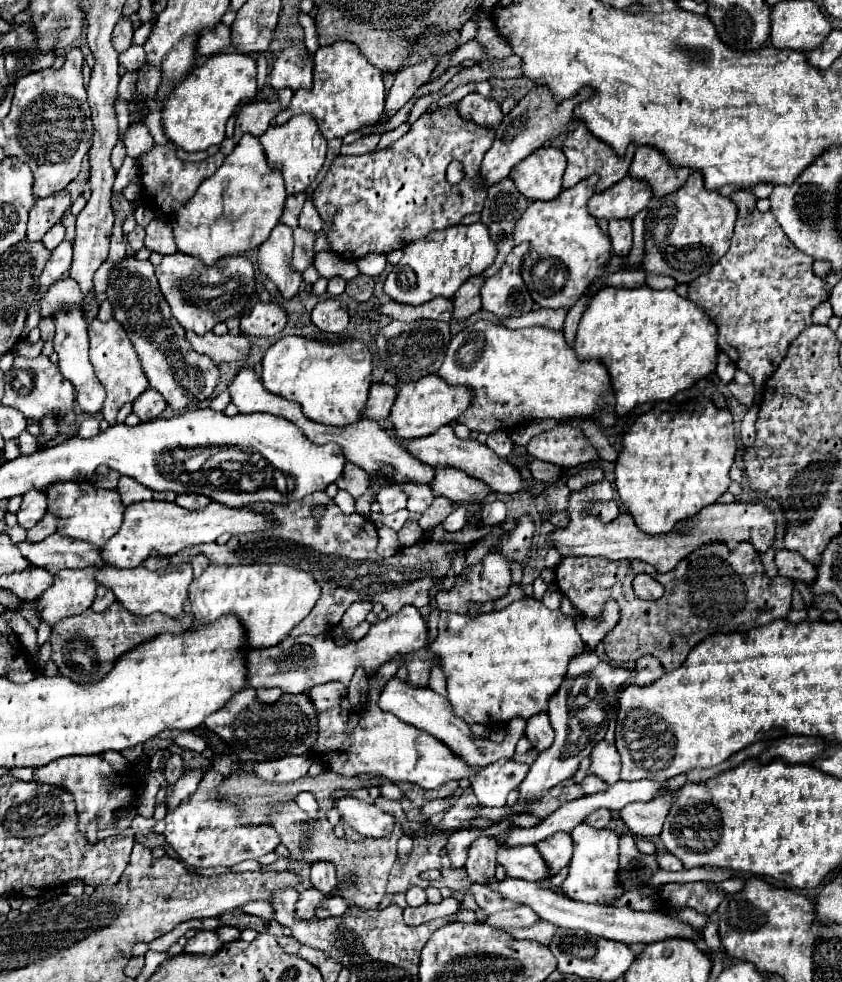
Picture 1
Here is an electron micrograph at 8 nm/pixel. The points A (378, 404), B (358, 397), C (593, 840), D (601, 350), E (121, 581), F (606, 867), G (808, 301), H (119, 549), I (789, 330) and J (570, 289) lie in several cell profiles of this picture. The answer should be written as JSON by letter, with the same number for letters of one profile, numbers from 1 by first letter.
{"A":1,"B":2,"C":3,"D":4,"E":5,"F":3,"G":6,"H":7,"I":6,"J":8}

